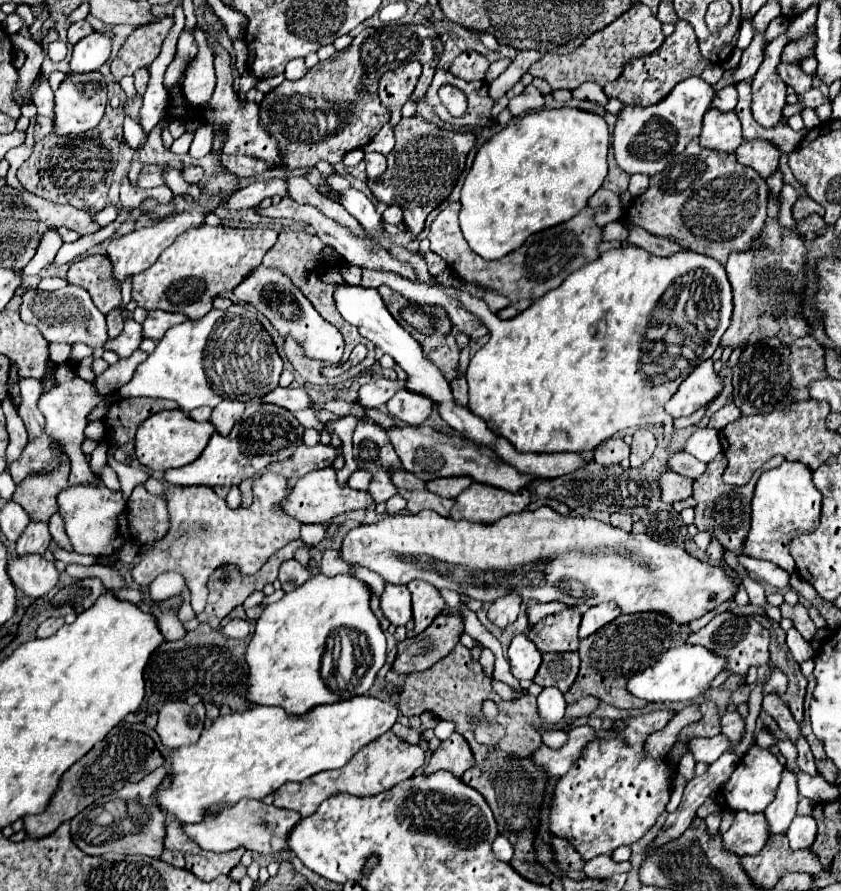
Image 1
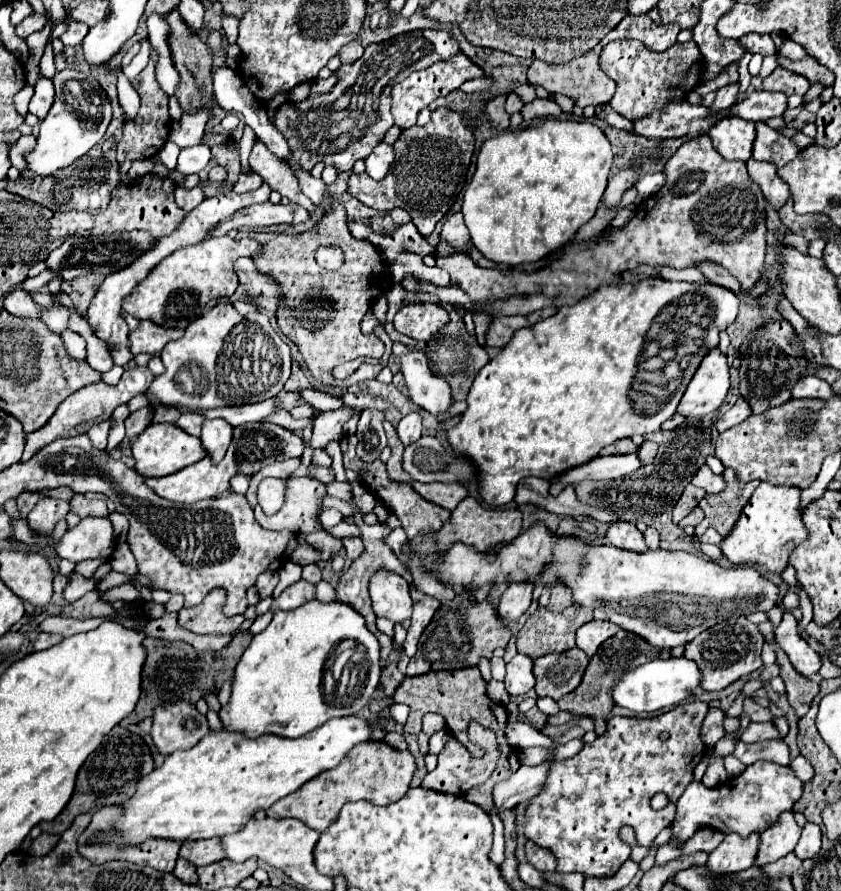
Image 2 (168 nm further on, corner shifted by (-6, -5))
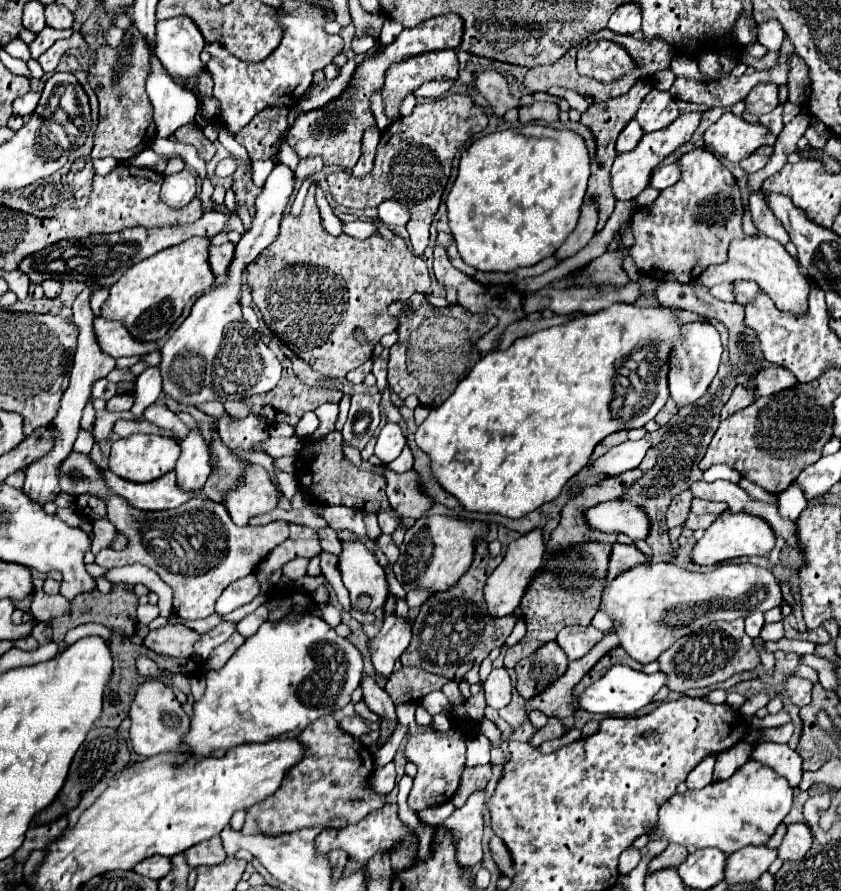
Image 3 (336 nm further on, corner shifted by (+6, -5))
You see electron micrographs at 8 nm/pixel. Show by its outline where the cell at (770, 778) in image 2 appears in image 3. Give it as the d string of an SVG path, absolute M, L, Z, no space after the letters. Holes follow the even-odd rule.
M748 761L726 781L670 797L660 807L658 835L684 847L714 847L724 855L732 855L748 845L766 845L790 811L792 793L788 781L774 769L760 761Z

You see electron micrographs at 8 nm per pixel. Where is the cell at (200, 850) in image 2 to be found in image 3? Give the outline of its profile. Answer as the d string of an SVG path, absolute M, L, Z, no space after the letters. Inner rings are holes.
M216 835L210 841L202 841L200 845L194 845L192 849L188 849L186 859L188 859L188 865L194 869L200 865L218 865L218 863L226 861L228 855L224 853L222 841Z

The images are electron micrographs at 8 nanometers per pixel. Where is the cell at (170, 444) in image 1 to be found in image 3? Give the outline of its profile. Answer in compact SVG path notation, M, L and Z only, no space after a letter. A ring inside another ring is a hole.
M132 435L132 437L118 439L112 443L112 451L108 457L108 469L126 481L148 483L148 481L154 481L154 479L166 475L168 471L172 471L178 457L180 457L180 445L178 445L178 441L174 441L170 437Z

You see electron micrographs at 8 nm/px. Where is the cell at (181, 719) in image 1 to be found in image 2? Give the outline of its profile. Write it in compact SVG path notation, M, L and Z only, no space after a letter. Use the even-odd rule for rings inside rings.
M188 701L158 705L154 709L152 739L162 755L194 747L208 733L206 715Z

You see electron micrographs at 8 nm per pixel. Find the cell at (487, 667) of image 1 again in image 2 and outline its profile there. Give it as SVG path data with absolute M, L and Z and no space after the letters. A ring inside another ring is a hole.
M492 657L490 659L490 665L492 665L492 679L504 681L504 675L506 675L506 663L504 663L504 659Z

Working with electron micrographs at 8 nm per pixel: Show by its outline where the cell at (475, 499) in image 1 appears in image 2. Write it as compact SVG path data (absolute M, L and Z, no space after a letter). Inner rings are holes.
M466 497L452 511L450 521L446 521L436 535L442 547L448 547L452 541L462 541L462 543L474 545L478 551L486 551L502 541L514 539L520 533L520 529L522 529L522 513L518 509L490 509L490 507L484 507L482 501L474 497Z

